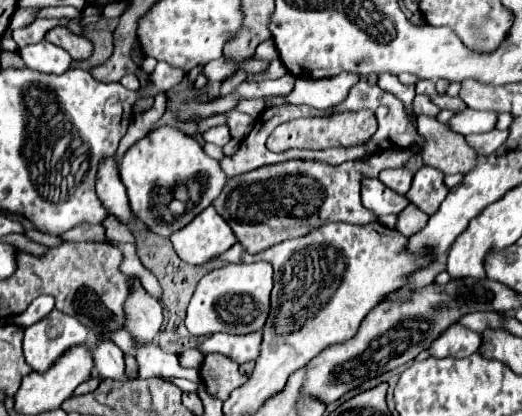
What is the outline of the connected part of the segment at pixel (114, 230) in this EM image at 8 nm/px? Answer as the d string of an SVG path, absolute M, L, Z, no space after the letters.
M109 216L109 220L105 220L105 232L107 232L107 238L109 240L115 240L115 242L131 242L135 244L135 236L131 234L131 230L119 222L115 216Z

